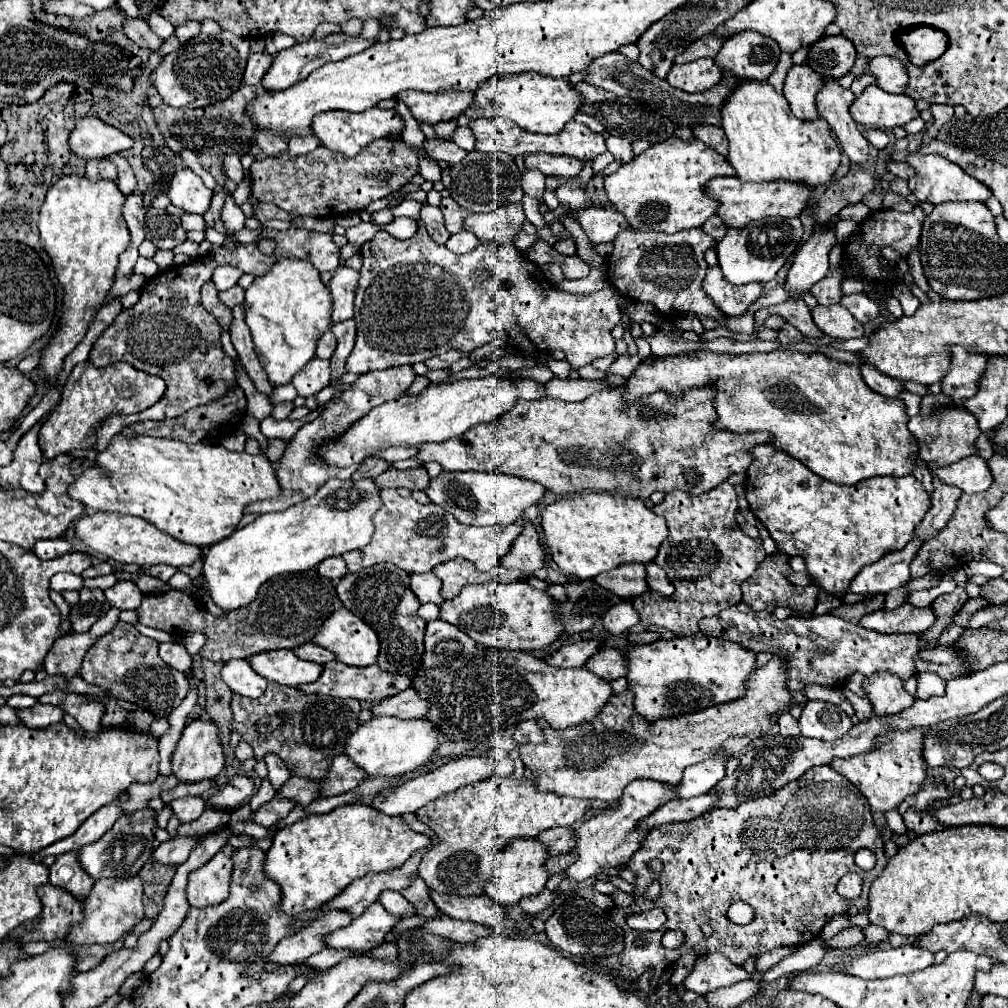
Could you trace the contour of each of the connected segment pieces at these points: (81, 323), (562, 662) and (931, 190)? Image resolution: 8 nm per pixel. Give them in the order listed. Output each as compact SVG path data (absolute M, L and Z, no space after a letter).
M63 174L47 192L39 212L39 232L45 252L51 256L57 278L65 288L63 324L53 340L43 348L41 370L47 380L55 380L63 358L83 340L89 322L105 300L115 280L119 254L129 244L129 230L123 220L125 196L113 180L89 180L81 174Z
M579 640L575 644L561 646L559 650L547 654L543 658L545 664L551 664L553 668L575 668L585 666L587 660L599 650L599 642L595 640Z
M911 154L907 158L907 162L917 170L917 176L909 178L909 188L915 194L915 198L919 202L929 202L933 206L943 204L943 202L967 202L967 200L977 200L977 202L987 202L993 192L979 180L975 180L973 176L969 176L963 168L959 168L955 162L935 156L935 154Z

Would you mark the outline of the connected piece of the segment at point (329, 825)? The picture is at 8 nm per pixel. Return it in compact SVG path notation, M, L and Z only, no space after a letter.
M345 804L327 814L309 814L279 830L267 852L265 874L283 890L281 910L297 916L327 904L351 882L371 872L399 868L415 850L429 844L431 838L411 830L401 816L383 816L367 804Z

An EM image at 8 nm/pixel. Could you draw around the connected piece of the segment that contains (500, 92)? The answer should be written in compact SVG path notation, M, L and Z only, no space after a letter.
M523 72L505 78L493 76L489 82L475 90L473 106L483 108L483 116L487 118L511 120L527 132L559 134L563 126L581 112L581 94L569 80L547 78L539 76L537 72Z

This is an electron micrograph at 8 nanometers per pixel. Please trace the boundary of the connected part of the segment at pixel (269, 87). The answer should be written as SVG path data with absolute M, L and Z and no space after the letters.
M331 34L327 36L325 40L309 40L309 42L301 42L301 44L295 44L293 48L287 48L287 50L281 50L273 64L269 66L267 74L263 76L261 80L261 88L265 92L281 92L281 90L287 90L287 86L295 86L297 82L305 80L313 70L317 70L319 66L325 66L327 62L337 62L337 60L343 60L347 56L353 56L353 54L359 54L363 50L367 50L371 46L369 40L363 40L359 36L345 36L345 34Z

